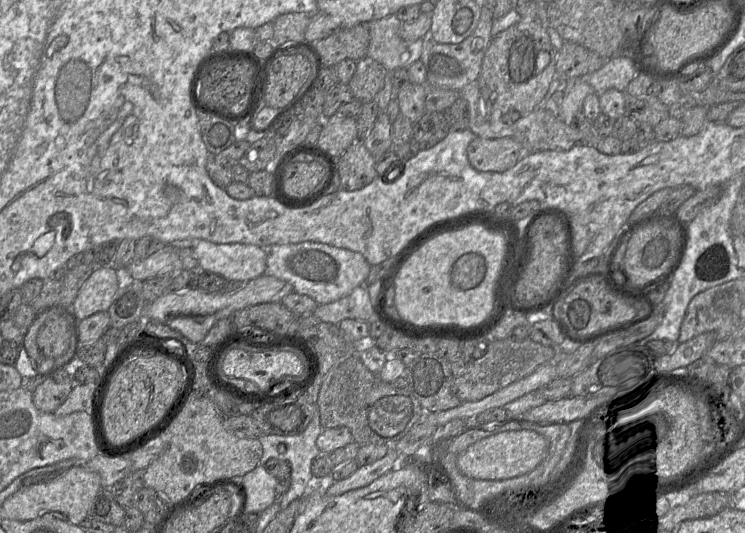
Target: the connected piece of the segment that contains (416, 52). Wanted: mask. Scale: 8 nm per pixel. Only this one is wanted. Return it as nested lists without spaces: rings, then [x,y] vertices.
[[[395,14],[369,23],[367,56],[388,71],[408,68],[421,57],[423,39],[403,40],[399,35],[401,25],[402,21]]]

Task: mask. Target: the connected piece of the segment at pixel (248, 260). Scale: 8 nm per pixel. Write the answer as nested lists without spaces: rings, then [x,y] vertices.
[[[192,240],[188,243],[191,244],[200,271],[242,282],[266,273],[266,248],[253,244],[214,243],[206,240]]]

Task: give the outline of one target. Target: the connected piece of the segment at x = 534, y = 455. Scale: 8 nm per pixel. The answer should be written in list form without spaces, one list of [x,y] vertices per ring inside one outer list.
[[[531,429],[503,431],[482,438],[457,456],[461,472],[474,479],[506,479],[523,475],[535,469],[547,456],[547,439]]]

